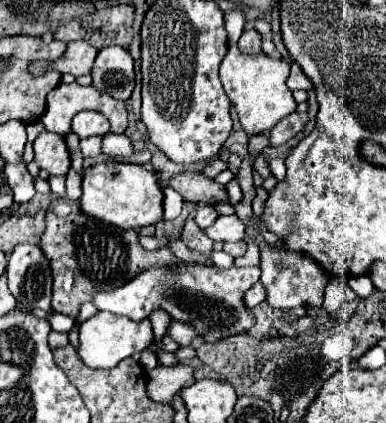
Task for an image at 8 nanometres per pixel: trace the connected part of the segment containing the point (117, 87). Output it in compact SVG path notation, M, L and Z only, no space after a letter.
M107 46L97 52L93 70L93 86L117 100L127 100L135 86L133 58L121 46Z

